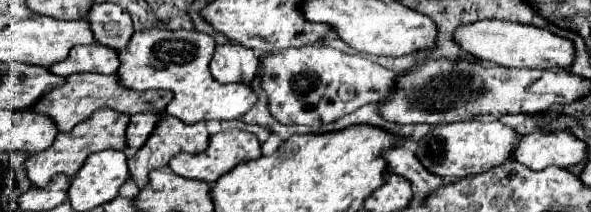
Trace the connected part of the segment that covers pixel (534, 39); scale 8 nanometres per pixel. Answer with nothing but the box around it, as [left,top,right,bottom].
[453,19,573,71]

